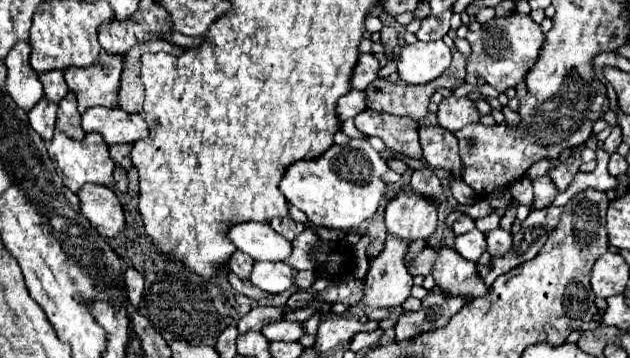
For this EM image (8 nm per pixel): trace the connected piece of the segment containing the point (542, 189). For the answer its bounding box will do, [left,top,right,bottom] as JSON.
[530,177,558,209]

